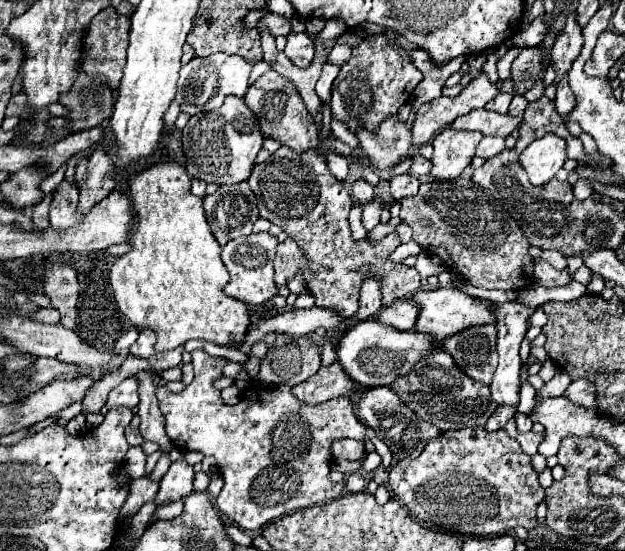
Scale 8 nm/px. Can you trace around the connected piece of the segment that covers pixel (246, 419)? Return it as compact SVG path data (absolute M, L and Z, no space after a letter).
M193 350L191 356L195 378L185 392L173 394L165 386L159 386L157 398L165 416L167 436L173 444L215 458L225 482L217 496L217 508L231 522L243 530L259 530L275 518L341 496L343 484L329 480L329 446L341 438L365 442L369 436L367 426L355 416L349 398L307 406L284 384L268 391L267 387L259 386L255 396L251 394L235 406L227 406L215 388L215 380L223 376L227 358L209 356L205 350Z

